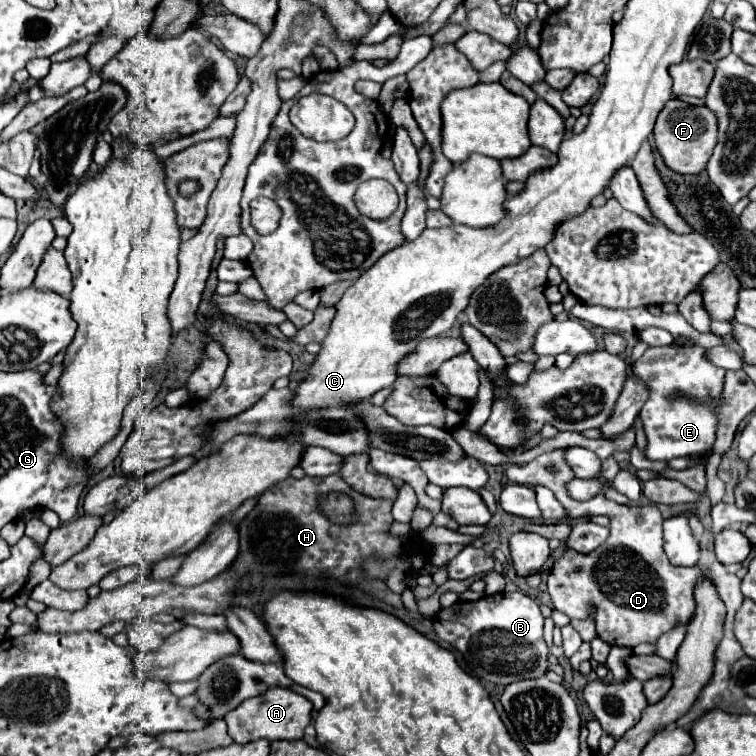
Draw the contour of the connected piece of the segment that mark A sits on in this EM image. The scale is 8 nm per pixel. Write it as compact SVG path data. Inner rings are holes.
M270 688L268 692L244 700L238 708L234 708L230 714L226 714L228 734L238 744L248 744L260 738L266 738L270 742L274 740L302 740L304 728L312 720L312 702L288 688Z

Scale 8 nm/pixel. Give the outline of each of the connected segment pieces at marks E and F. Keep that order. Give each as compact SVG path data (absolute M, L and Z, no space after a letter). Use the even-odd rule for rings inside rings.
M668 344L668 346L660 346L660 348L648 348L644 352L642 358L638 358L632 364L632 372L638 380L642 380L650 392L646 404L640 410L640 418L644 422L644 432L646 432L646 448L644 448L644 456L648 460L662 460L668 462L672 458L686 458L686 456L698 456L704 452L710 452L716 440L716 404L722 402L722 388L724 388L724 368L718 368L714 364L710 364L704 356L702 356L704 348L700 346L690 346L690 348L682 348L676 344ZM672 394L682 394L678 398L674 398Z
M676 98L666 102L654 126L654 142L658 152L662 154L666 166L680 174L700 174L706 168L706 162L716 146L716 134L718 122L712 110L708 110L706 106L692 106Z

